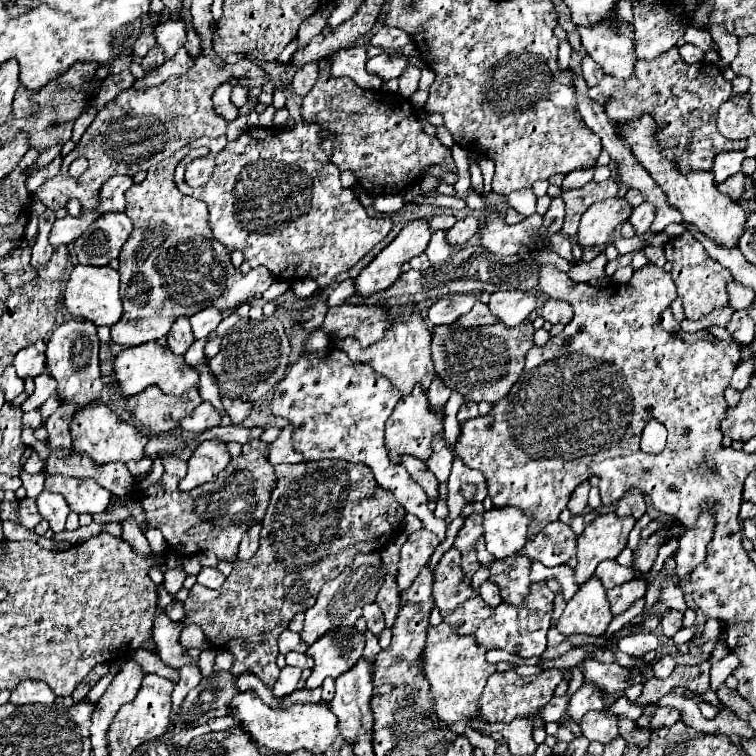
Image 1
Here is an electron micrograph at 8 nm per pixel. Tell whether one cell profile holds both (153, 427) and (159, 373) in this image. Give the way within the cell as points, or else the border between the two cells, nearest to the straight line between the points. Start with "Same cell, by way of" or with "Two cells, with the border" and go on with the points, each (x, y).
Two cells, with the border (129, 398), (145, 391), (151, 386), (158, 386), (159, 390), (162, 390), (166, 395), (180, 396), (185, 392)

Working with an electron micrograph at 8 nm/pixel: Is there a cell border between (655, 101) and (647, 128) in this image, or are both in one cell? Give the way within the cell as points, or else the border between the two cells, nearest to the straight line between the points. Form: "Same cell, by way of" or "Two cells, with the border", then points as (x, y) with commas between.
Two cells, with the border (620, 128), (634, 124), (635, 119), (642, 115), (652, 115), (654, 119), (657, 119), (659, 125), (657, 140), (663, 151)

